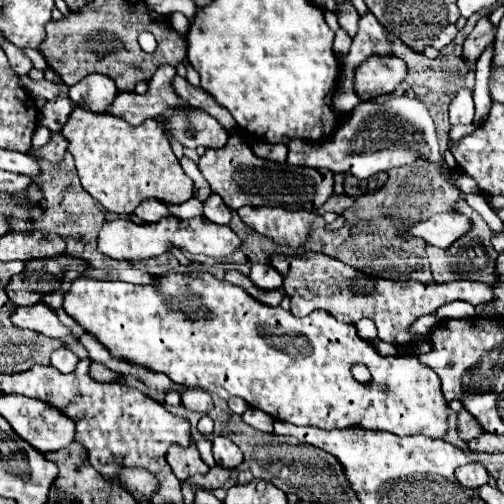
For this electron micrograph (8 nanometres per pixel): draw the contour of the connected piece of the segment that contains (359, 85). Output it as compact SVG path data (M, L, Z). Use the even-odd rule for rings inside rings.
M370 57L354 73L354 91L360 101L388 95L406 77L406 63L398 57Z

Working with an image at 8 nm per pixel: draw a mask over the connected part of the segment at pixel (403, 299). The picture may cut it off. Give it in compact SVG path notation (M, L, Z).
M304 253L302 257L274 255L272 265L284 275L284 293L290 297L290 313L306 317L316 309L328 311L342 323L358 323L362 317L376 321L378 337L392 345L412 345L416 339L408 333L408 327L422 315L434 313L440 305L468 297L470 305L484 305L494 301L492 285L478 281L450 281L450 283L420 283L420 281L386 281L364 275L362 271L344 265L322 253Z

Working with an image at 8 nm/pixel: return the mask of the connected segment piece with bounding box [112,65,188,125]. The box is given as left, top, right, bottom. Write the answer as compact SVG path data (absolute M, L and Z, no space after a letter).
M164 65L156 71L154 79L148 85L148 93L118 93L112 105L112 115L122 117L130 125L142 125L146 119L162 119L166 109L184 109L188 107L172 89L172 79L176 69Z

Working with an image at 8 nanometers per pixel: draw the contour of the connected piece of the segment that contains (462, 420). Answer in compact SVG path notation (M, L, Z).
M462 409L458 413L458 431L460 431L460 439L464 439L464 441L472 441L474 437L484 433L480 423L466 409Z

